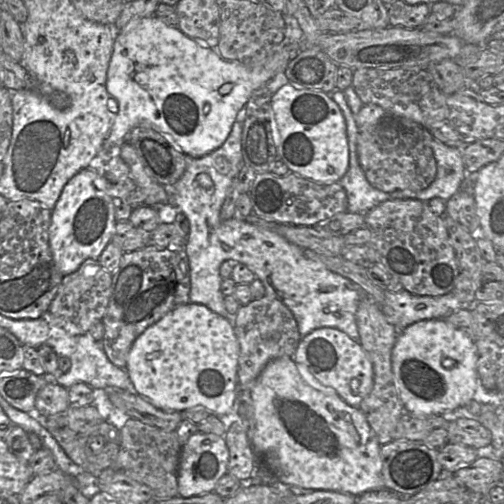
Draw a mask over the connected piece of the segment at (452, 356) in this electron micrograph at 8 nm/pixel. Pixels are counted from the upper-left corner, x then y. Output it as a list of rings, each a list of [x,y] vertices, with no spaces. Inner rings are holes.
[[[444,319],[421,320],[399,331],[391,361],[405,411],[414,416],[443,415],[474,400],[479,383],[475,342]]]

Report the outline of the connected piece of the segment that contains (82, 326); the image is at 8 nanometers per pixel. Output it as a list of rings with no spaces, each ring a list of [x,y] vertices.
[[[89,258],[73,273],[63,276],[59,288],[49,305],[47,312],[53,317],[53,323],[62,327],[70,335],[82,335],[89,331],[97,321],[102,320],[111,296],[112,274],[106,271],[98,260]]]

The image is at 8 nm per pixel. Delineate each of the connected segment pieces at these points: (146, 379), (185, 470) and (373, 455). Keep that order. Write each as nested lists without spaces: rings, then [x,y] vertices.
[[[188,302],[168,312],[139,335],[128,354],[125,370],[135,392],[163,411],[204,407],[217,417],[228,415],[236,397],[239,343],[232,320],[202,304]]]
[[[196,432],[182,445],[178,469],[178,496],[190,498],[213,492],[218,480],[227,473],[229,452],[222,436]]]
[[[291,357],[272,360],[254,382],[250,395],[255,418],[252,447],[278,482],[353,496],[384,489],[381,445],[365,415],[358,407],[344,402],[333,389],[323,386],[303,364]]]

